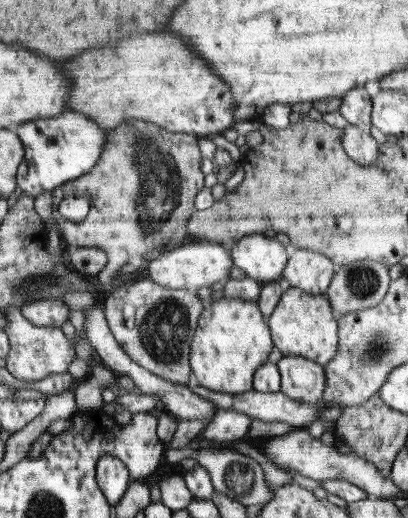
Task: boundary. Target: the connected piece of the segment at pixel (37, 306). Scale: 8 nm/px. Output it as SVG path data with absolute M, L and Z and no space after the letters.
M41 299L21 305L21 314L38 327L60 327L68 320L68 306L63 300Z

